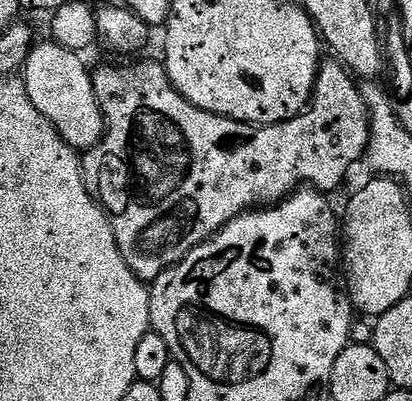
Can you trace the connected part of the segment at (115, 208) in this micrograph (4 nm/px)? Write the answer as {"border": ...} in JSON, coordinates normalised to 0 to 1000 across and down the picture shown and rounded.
{"border":[[[782,152],[779,175],[769,185],[769,214],[760,224],[760,242],[748,264],[728,284],[701,294],[694,304],[670,304],[655,314],[619,314],[600,304],[575,304],[566,294],[544,294],[529,284],[502,279],[473,259],[464,259],[420,217],[405,190],[398,162],[381,155],[313,155],[306,165],[245,165],[223,177],[231,239],[245,262],[245,277],[255,292],[255,337],[240,359],[231,359],[218,374],[204,377],[197,426],[206,434],[206,466],[211,479],[235,504],[243,504],[248,524],[265,536],[279,599],[299,628],[299,643],[328,678],[328,688],[354,708],[367,708],[388,683],[405,678],[434,648],[444,648],[483,608],[493,608],[519,584],[529,584],[561,549],[570,549],[617,519],[667,514],[675,504],[692,501],[733,459],[757,459],[782,479],[801,479],[847,434],[857,404],[888,392],[896,369],[896,269],[888,264],[869,197],[828,160],[825,152]]]}

